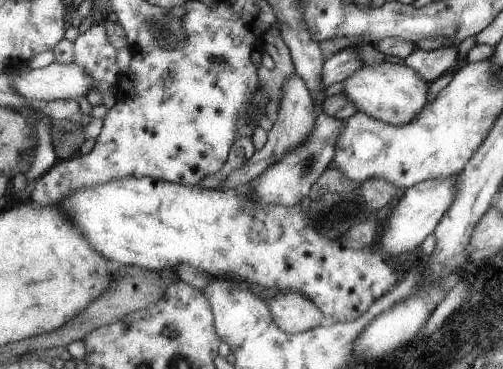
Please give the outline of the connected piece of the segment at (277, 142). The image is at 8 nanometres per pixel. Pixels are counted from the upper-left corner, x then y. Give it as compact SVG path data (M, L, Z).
M296 72L286 76L284 84L282 84L282 99L280 102L280 110L278 112L278 118L276 122L273 122L274 126L268 132L268 142L263 146L261 150L256 150L246 162L242 164L242 168L238 170L232 170L230 174L226 174L226 180L218 186L218 190L234 190L234 188L240 187L242 184L250 183L254 178L262 174L262 170L276 164L278 158L282 158L284 154L292 152L294 148L298 148L302 144L302 140L312 132L314 128L314 120L318 114L315 113L315 101L313 100L304 78L300 78Z

